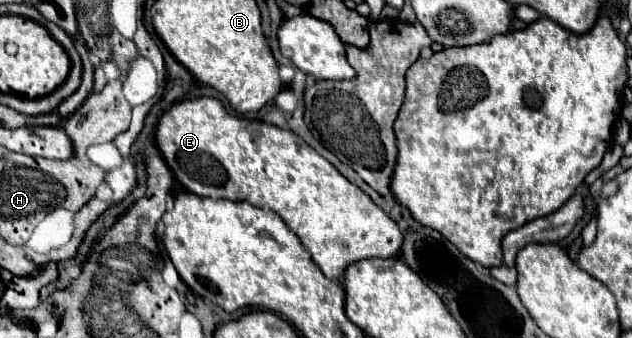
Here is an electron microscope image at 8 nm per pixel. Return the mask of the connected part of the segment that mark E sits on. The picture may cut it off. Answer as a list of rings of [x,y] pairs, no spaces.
[[[196,98],[174,102],[174,106],[160,116],[156,126],[156,144],[176,182],[180,182],[188,192],[208,198],[246,200],[280,214],[310,252],[314,264],[328,278],[340,280],[350,262],[362,258],[390,258],[400,250],[402,232],[398,224],[292,130],[234,116],[214,98]]]

